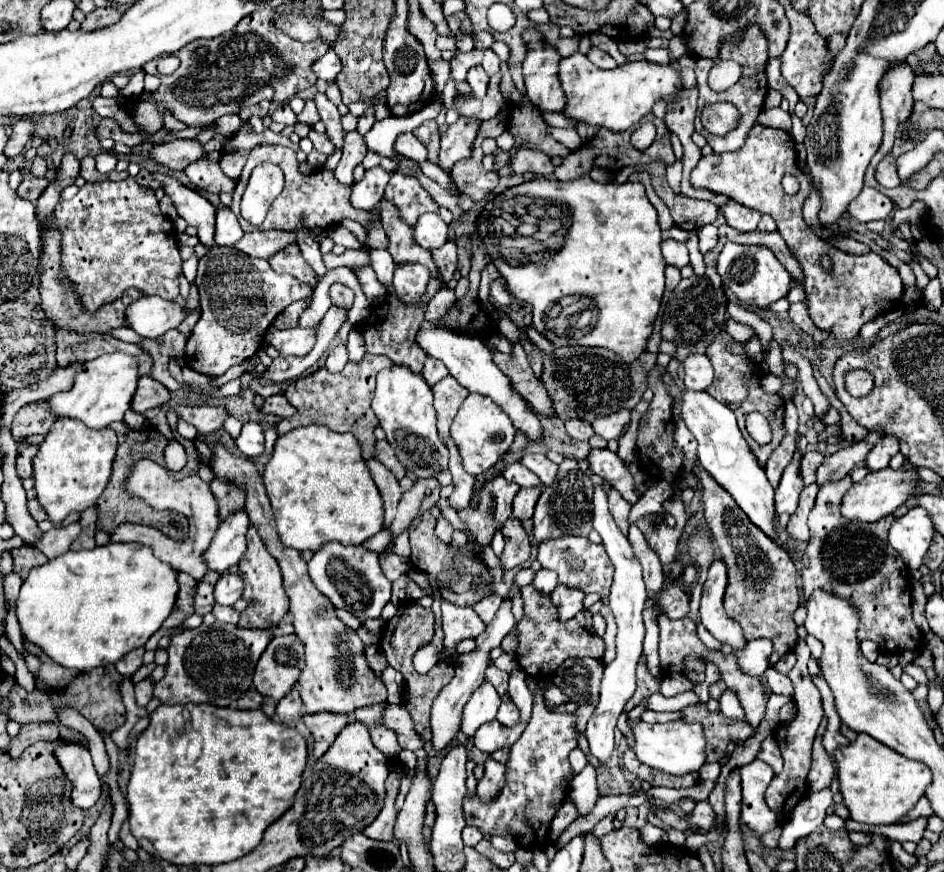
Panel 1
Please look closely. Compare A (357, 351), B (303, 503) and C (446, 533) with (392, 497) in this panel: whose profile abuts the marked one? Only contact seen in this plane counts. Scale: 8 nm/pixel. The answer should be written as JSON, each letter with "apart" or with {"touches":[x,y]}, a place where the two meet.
{"A":"apart","B":{"touches":[378,492]},"C":"apart"}

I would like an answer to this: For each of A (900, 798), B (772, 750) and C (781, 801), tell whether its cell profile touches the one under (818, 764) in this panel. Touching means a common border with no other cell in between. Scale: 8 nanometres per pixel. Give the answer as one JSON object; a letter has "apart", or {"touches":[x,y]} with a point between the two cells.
{"A":{"touches":[834,766]},"B":"apart","C":{"touches":[810,763]}}

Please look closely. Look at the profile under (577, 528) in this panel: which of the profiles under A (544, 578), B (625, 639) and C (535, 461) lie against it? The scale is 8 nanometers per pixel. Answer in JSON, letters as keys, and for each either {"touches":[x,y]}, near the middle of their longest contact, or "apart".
{"A":"apart","B":{"touches":[593,508]},"C":{"touches":[554,477]}}

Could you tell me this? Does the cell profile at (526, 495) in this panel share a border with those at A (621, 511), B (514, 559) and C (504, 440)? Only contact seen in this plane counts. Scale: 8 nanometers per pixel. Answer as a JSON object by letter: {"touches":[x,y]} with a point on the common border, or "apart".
{"A":"apart","B":{"touches":[516,518]},"C":"apart"}

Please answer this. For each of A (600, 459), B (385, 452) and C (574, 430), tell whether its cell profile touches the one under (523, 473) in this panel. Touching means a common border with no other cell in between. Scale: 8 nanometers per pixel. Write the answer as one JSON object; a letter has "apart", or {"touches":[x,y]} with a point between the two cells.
{"A":"apart","B":"apart","C":"apart"}

